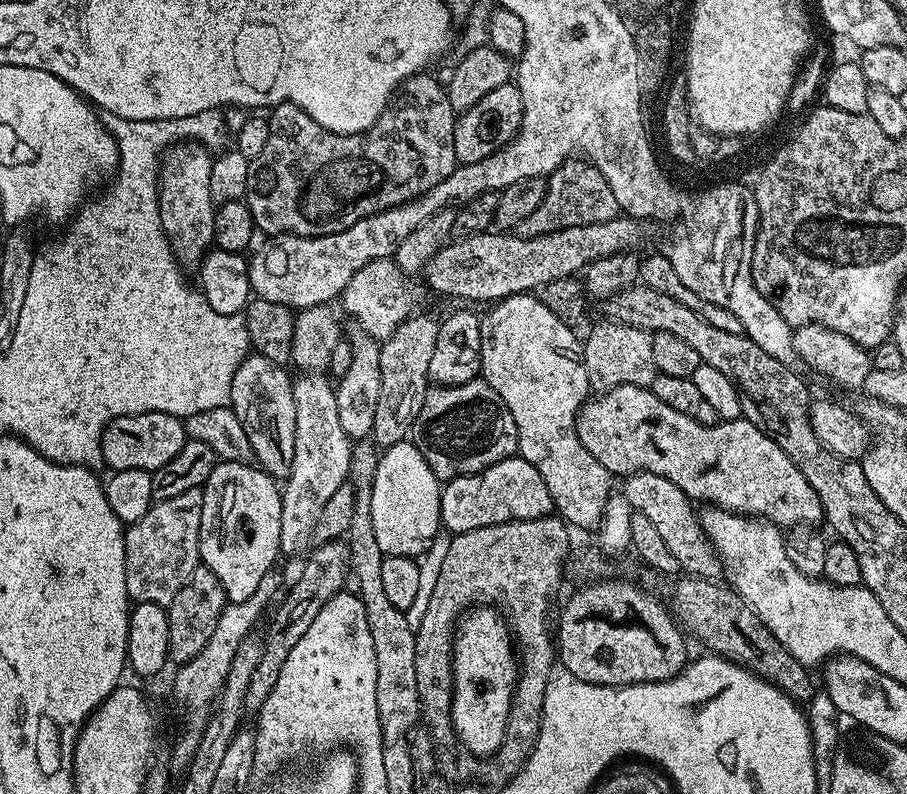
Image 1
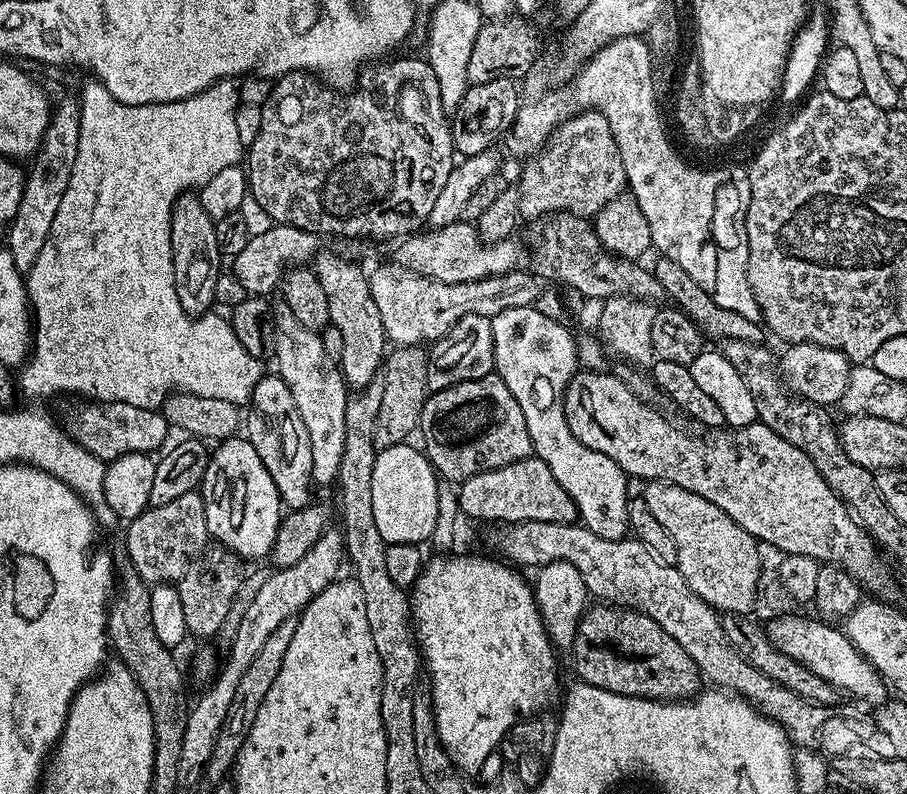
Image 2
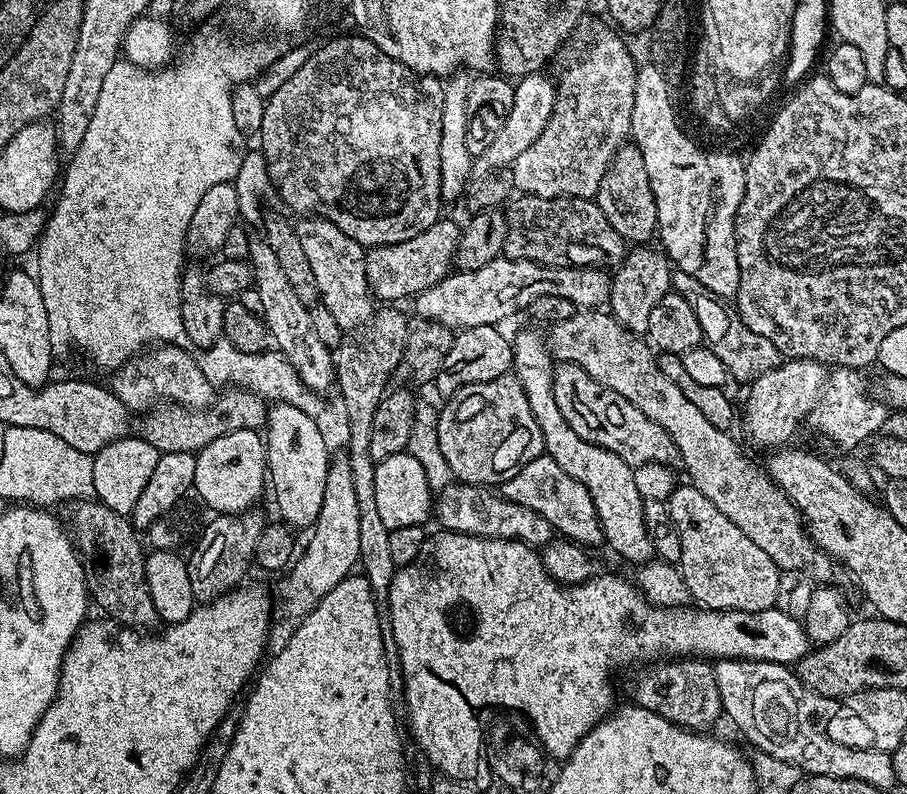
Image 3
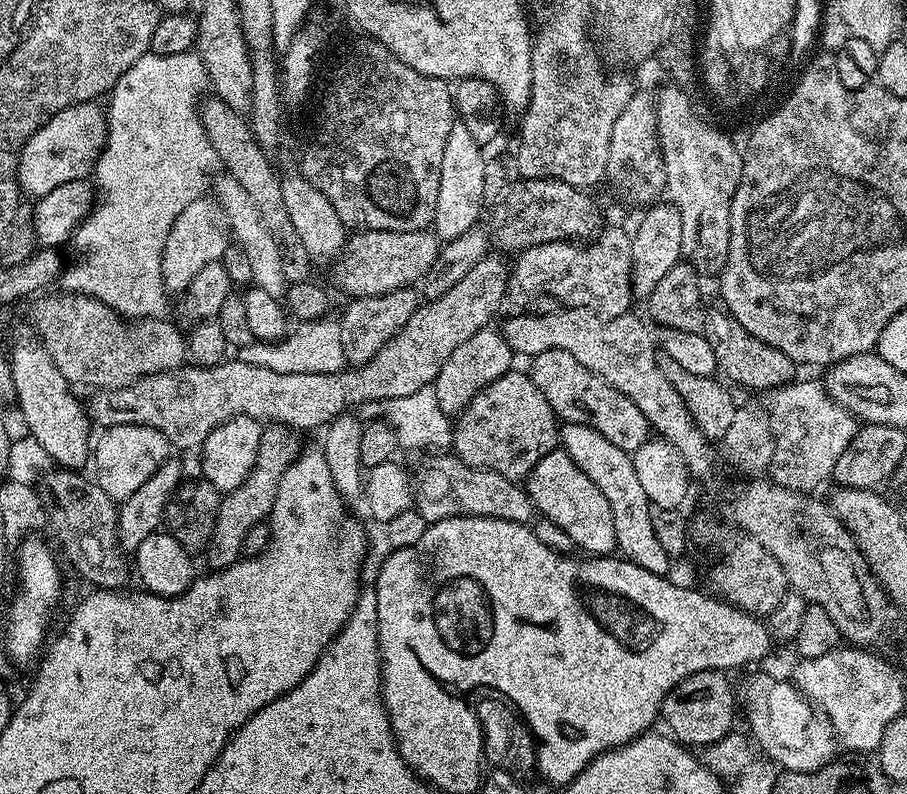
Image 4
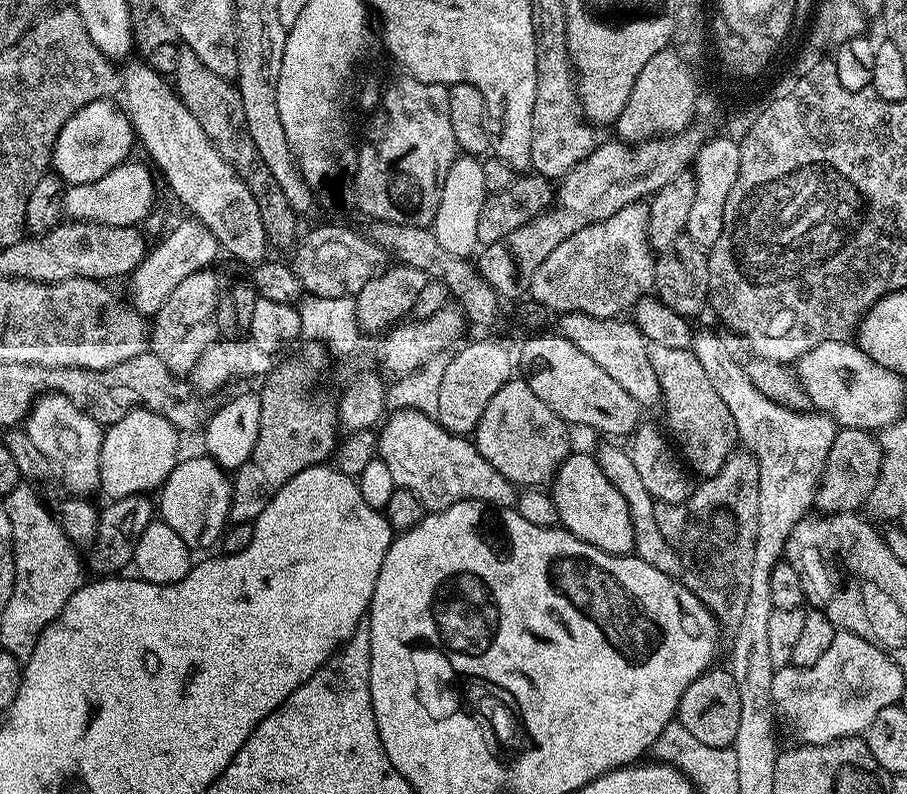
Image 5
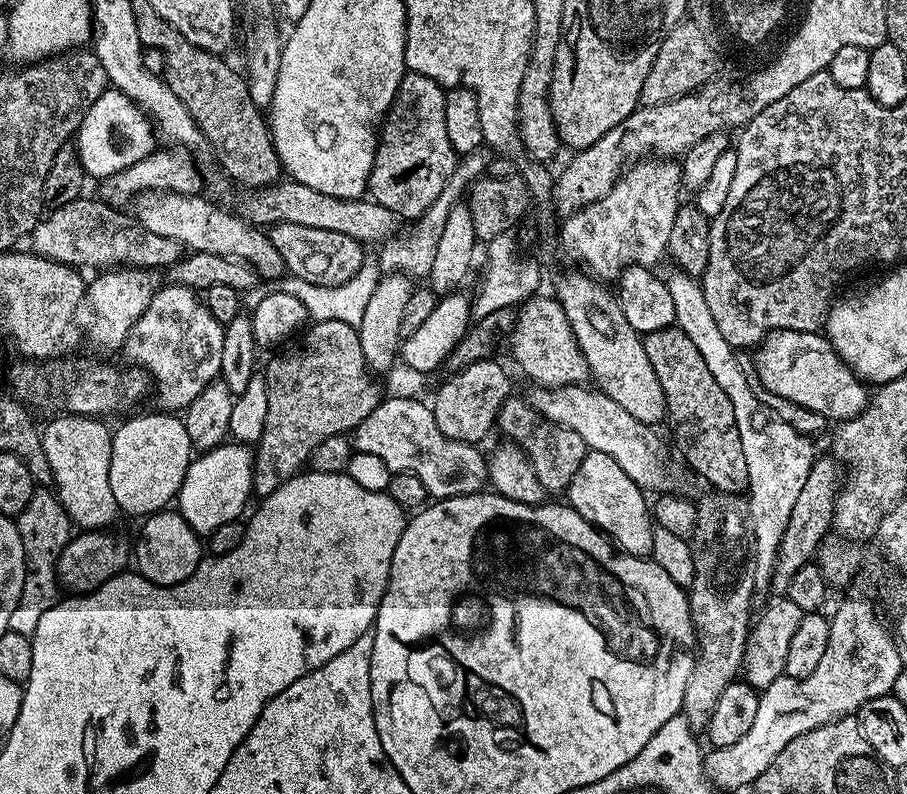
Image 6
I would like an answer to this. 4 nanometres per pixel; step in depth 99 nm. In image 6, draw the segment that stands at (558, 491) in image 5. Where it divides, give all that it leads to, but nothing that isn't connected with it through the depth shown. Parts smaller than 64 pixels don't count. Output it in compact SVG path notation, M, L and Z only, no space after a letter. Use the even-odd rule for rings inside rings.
M591 450L585 454L582 466L578 466L574 478L570 478L566 503L582 518L586 518L586 522L599 528L619 551L627 552L629 556L651 557L654 521L649 497L645 489L639 488L634 478L630 478L630 474L626 474L626 470L622 470L622 466L610 458L610 454Z

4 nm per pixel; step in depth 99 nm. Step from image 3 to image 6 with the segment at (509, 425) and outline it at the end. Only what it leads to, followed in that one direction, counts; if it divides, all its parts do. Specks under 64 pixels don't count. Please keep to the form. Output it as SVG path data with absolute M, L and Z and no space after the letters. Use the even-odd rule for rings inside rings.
M509 398L500 407L496 415L495 427L505 432L505 437L511 438L532 463L534 474L538 474L538 482L542 482L545 493L567 493L570 478L574 478L578 466L582 466L582 458L589 451L588 447L566 426L558 426L550 422L541 412L532 407L527 399Z

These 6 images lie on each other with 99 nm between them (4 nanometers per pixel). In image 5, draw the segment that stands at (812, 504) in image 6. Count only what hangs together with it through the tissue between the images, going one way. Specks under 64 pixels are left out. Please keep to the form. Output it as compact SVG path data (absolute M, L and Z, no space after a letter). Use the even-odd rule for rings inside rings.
M840 428L834 442L830 446L830 454L826 454L824 469L816 487L814 508L817 513L831 514L834 512L856 512L867 501L868 495L880 477L880 463L884 455L880 453L880 441L872 432L863 432L857 428Z

